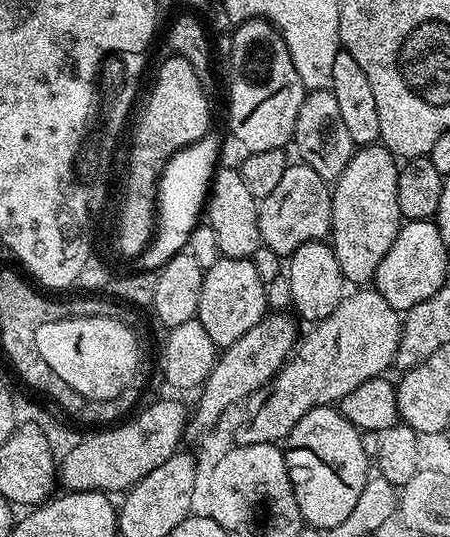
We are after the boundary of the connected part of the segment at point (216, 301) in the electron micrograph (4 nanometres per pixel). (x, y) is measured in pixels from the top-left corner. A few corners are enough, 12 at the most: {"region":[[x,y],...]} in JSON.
{"region":[[252,258],[203,271],[197,319],[219,348],[267,313]]}

